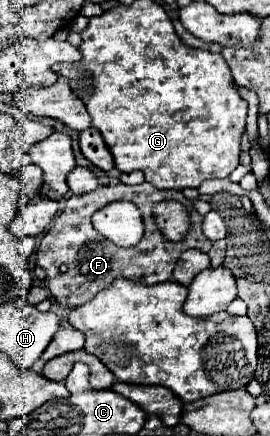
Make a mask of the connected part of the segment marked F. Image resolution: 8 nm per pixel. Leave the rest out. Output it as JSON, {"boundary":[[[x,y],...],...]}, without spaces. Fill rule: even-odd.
{"boundary":[[[142,182],[138,186],[128,186],[128,184],[102,186],[92,194],[72,196],[68,200],[62,214],[54,220],[54,226],[42,236],[40,246],[36,250],[36,264],[46,270],[44,286],[50,290],[52,298],[62,306],[76,308],[92,300],[98,292],[106,290],[116,278],[126,278],[138,284],[158,284],[158,282],[170,280],[174,264],[184,250],[190,250],[190,248],[196,248],[202,252],[210,250],[212,242],[202,234],[200,226],[202,226],[202,216],[192,208],[190,200],[186,200],[182,192],[158,190],[156,186],[148,182]],[[116,200],[134,202],[142,212],[142,220],[146,226],[144,238],[132,248],[120,248],[112,244],[110,240],[100,236],[100,232],[96,232],[92,226],[92,214],[102,210],[108,202],[116,202]],[[162,200],[176,200],[176,202],[186,204],[186,210],[190,216],[190,230],[186,232],[186,238],[180,242],[166,240],[156,224],[156,218],[152,216],[152,208]],[[60,266],[66,266],[68,270],[60,272]]]}

